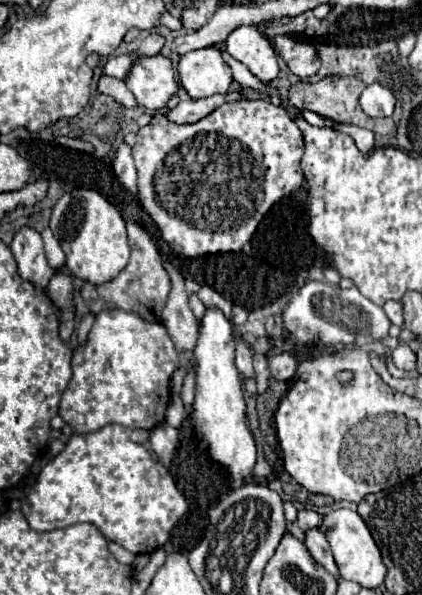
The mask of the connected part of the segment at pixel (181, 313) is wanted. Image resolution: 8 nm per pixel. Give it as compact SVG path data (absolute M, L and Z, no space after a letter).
M166 261L164 267L168 269L172 277L172 291L162 311L162 323L168 329L176 345L176 351L186 353L186 351L192 351L196 345L198 323L196 323L192 309L188 307L188 293L184 289L184 277L178 273L178 269L170 261Z

